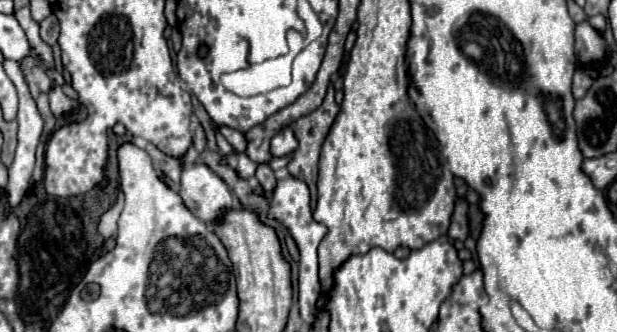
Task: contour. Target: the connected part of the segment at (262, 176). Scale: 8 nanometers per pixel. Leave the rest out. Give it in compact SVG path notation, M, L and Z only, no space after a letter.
M259 164L255 177L266 193L270 193L276 186L277 179L273 170L266 164Z

